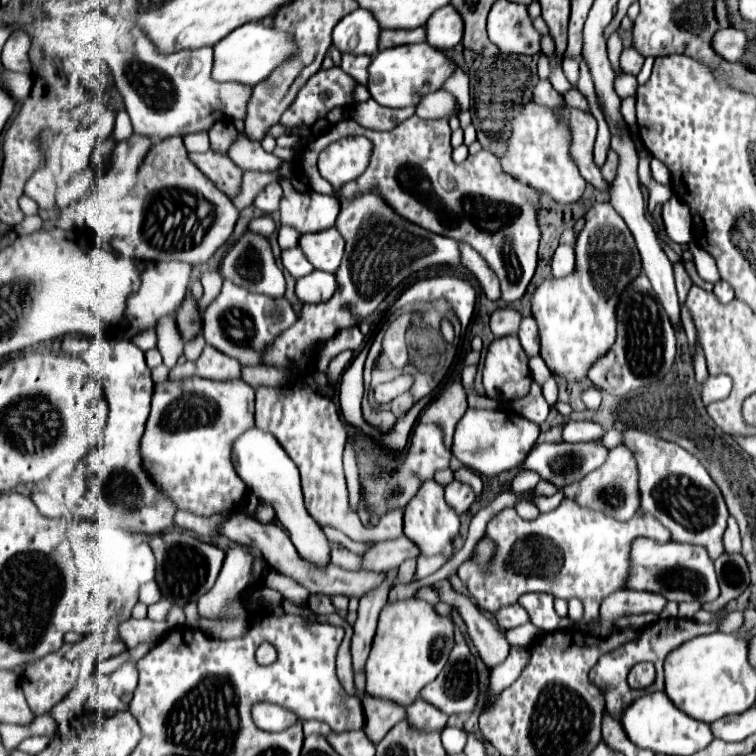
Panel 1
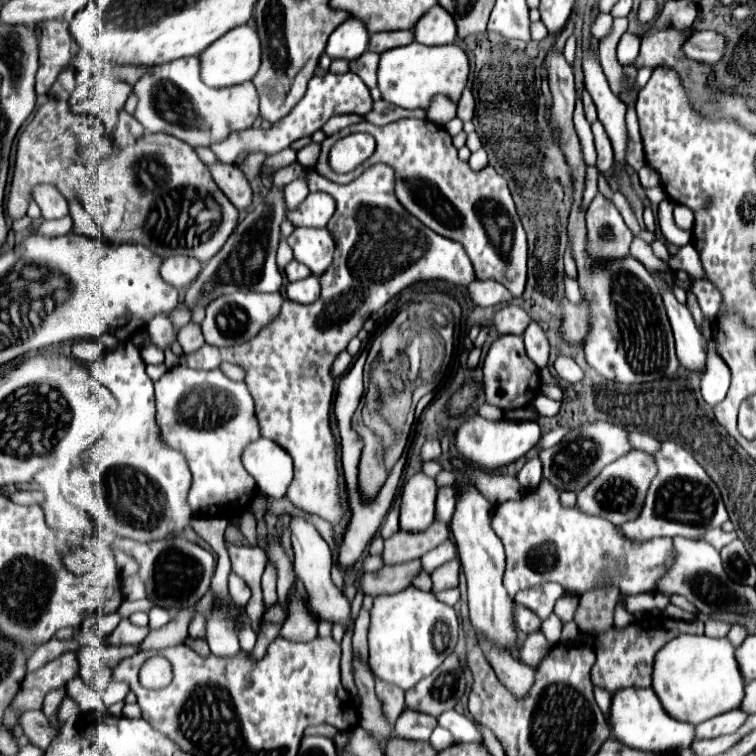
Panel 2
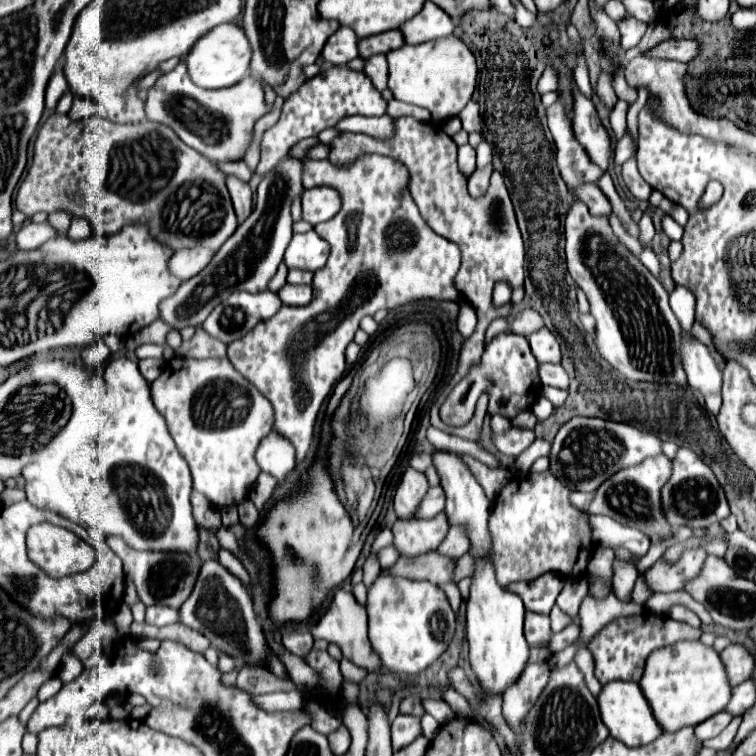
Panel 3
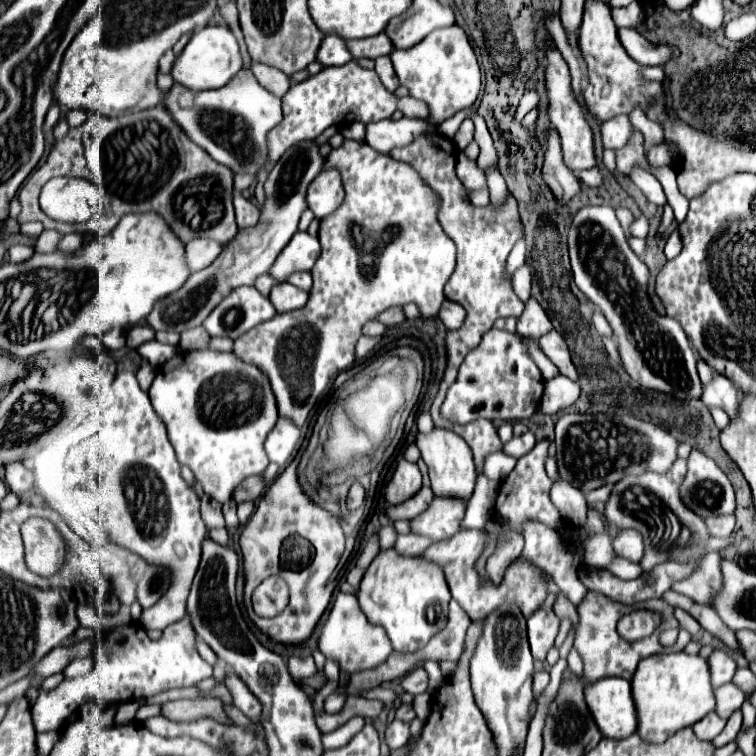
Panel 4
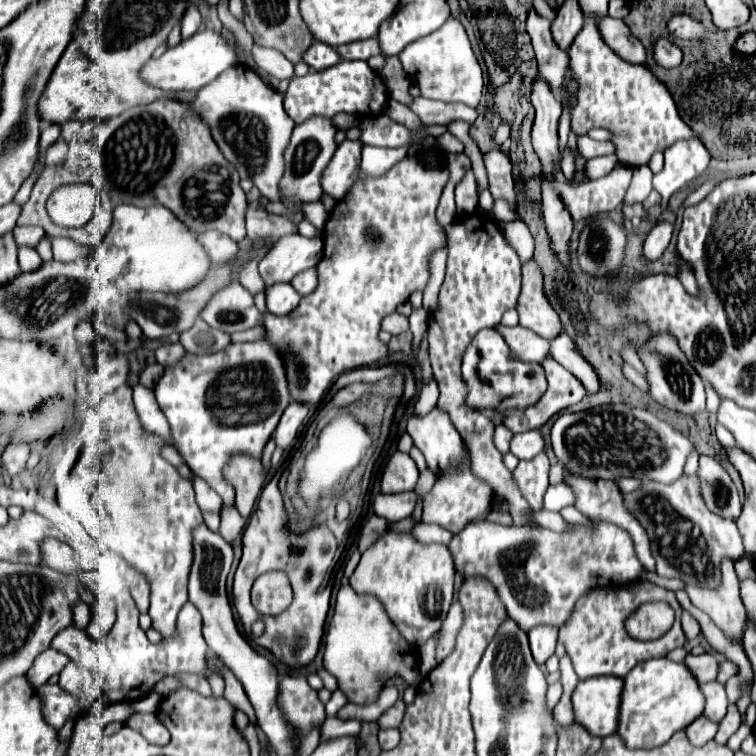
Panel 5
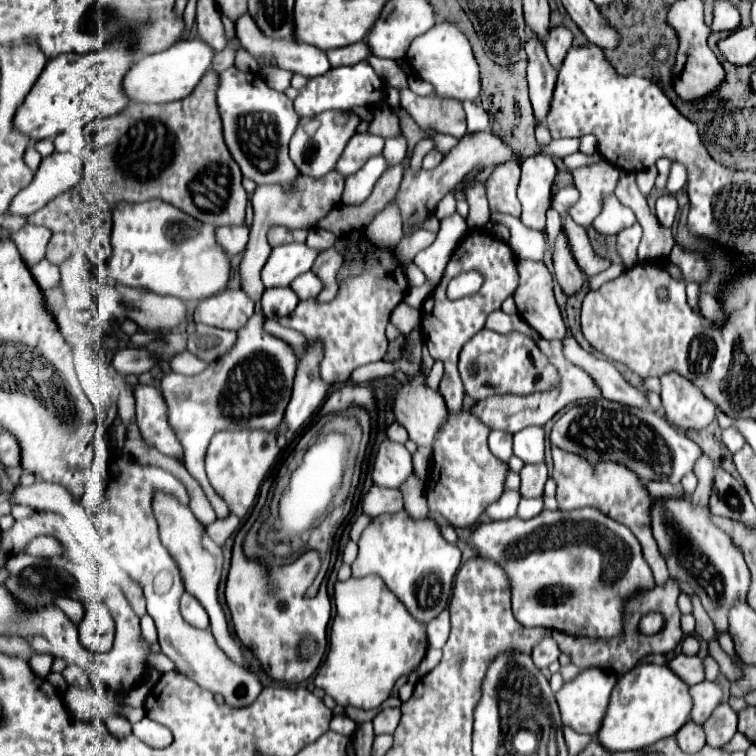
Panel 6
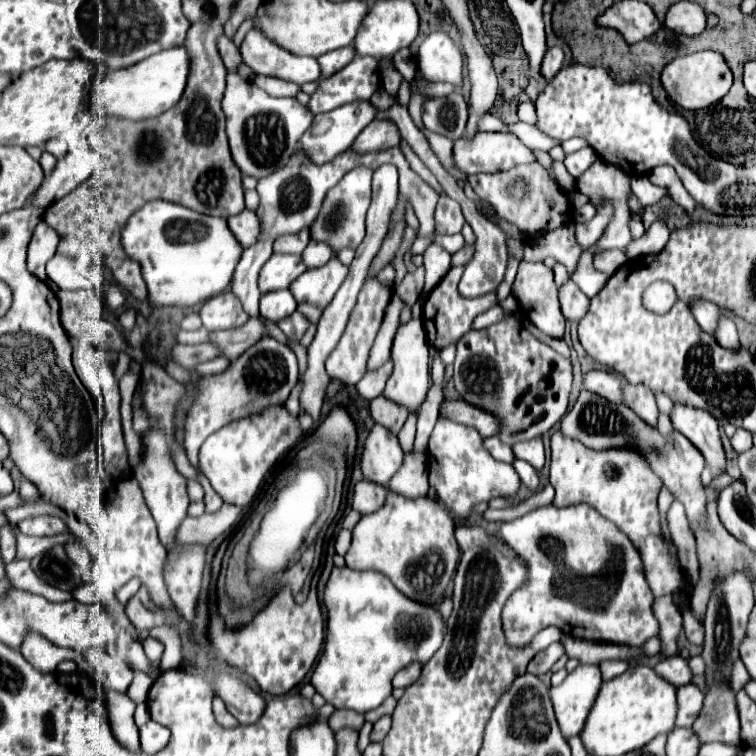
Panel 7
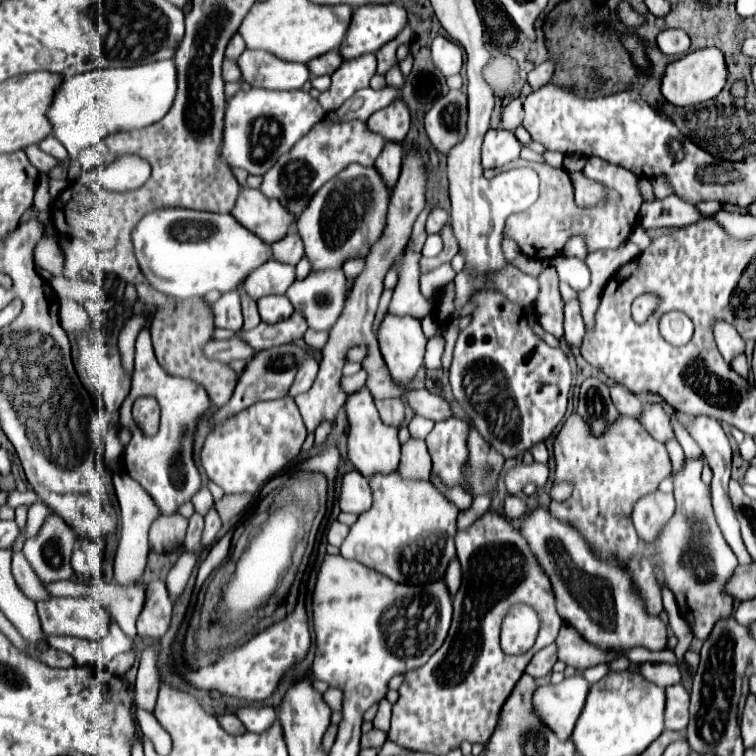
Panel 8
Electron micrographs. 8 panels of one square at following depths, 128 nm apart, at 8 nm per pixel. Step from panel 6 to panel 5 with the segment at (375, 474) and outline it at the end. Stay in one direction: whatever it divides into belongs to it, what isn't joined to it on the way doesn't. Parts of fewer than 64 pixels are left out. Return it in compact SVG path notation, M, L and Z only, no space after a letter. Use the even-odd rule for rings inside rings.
M394 452L382 474L382 494L400 494L414 490L418 482L418 468L404 452Z

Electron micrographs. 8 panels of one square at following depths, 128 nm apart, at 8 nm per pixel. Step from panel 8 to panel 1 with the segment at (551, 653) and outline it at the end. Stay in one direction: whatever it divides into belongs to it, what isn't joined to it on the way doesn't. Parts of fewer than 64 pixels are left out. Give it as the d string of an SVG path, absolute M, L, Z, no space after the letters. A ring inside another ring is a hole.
M520 604L504 606L494 616L496 616L496 622L500 628L516 628L516 626L528 622L528 614L524 612L524 608L520 608Z

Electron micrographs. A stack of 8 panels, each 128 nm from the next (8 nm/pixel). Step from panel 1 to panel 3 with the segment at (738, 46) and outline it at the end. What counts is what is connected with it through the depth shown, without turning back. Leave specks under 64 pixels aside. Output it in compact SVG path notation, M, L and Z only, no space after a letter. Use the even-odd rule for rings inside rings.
M672 38L666 40L662 44L658 44L656 48L652 48L648 52L648 56L660 56L660 58L670 58L670 60L678 60L678 62L690 62L692 58L700 56L702 52L702 44L698 44L692 38Z

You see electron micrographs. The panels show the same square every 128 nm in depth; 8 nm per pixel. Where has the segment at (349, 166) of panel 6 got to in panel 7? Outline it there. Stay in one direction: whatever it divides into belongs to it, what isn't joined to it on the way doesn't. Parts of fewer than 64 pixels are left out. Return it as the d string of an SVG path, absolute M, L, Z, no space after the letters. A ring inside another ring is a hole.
M374 120L370 122L354 140L352 150L354 152L380 152L398 146L400 142L400 132L394 122L388 120Z

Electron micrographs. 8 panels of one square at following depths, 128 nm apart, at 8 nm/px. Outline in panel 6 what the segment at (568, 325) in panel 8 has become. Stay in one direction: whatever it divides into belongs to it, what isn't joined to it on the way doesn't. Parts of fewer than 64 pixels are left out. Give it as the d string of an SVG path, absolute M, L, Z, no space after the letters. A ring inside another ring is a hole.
M560 230L554 242L554 272L566 296L576 294L582 288L582 270L574 260L574 254L570 250L564 230Z

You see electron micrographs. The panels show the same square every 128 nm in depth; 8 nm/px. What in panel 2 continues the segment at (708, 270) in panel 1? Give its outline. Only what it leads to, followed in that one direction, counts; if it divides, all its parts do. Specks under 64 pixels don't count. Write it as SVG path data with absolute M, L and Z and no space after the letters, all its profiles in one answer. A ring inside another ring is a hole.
M692 244L682 246L682 248L678 250L678 254L668 260L668 264L670 264L672 270L684 270L684 272L688 272L688 276L692 276L692 278L696 278L696 280L698 280L698 278L700 278L700 280L706 278L704 272L702 272L704 266L702 266L702 262L700 262L700 256L698 256L698 252L696 252L696 248L694 248Z

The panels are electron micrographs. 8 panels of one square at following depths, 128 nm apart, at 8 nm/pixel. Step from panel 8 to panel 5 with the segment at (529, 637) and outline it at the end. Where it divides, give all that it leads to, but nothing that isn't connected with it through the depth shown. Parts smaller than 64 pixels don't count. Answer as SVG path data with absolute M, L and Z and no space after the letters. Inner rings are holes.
M476 520L452 538L450 554L454 560L454 568L462 576L462 580L480 576L496 588L496 594L504 604L508 616L512 616L524 632L528 632L536 624L560 626L568 618L568 612L572 612L574 602L590 588L614 586L616 582L634 582L638 580L638 574L644 570L642 564L636 560L632 540L624 530L612 524L594 522L594 526L596 530L576 526L572 534L570 532L556 534L546 528L518 528L518 526L506 528L486 520Z

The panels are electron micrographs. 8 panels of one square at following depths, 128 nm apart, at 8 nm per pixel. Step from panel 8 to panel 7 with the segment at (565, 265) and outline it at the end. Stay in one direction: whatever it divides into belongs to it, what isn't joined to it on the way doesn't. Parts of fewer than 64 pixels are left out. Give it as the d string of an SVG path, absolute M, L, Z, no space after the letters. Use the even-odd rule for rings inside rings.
M586 252L586 254L582 256L582 260L580 260L578 270L576 270L570 278L580 286L580 290L582 290L588 298L592 298L592 296L596 296L596 294L602 290L602 286L608 282L610 276L604 274L604 272L594 270L594 268L592 268L592 256Z

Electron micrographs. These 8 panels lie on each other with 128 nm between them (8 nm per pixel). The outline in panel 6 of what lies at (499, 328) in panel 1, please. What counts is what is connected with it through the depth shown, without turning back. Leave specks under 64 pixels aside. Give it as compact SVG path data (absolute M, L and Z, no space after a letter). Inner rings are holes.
M518 260L518 274L520 274L520 284L514 294L516 306L520 316L544 338L544 340L562 340L566 334L566 324L562 320L560 308L554 300L552 292L552 274L544 266L544 262L538 260Z

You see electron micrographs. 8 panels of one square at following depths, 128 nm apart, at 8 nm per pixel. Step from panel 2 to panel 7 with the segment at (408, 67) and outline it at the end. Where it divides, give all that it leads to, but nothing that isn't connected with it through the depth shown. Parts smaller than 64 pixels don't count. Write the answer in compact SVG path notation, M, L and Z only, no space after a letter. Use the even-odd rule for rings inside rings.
M432 32L420 44L416 54L418 70L430 82L448 82L456 90L462 90L464 54L446 32Z

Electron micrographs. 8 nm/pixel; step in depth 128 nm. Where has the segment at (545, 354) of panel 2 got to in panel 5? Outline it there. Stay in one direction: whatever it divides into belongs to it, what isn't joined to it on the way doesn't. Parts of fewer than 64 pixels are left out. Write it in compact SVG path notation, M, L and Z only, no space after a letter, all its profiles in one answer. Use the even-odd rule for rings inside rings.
M562 332L554 340L550 340L550 354L558 364L562 364L566 370L570 370L584 384L588 394L598 392L598 376L596 376L594 368L580 356L580 352L576 350L576 344L572 342L572 338L566 332Z

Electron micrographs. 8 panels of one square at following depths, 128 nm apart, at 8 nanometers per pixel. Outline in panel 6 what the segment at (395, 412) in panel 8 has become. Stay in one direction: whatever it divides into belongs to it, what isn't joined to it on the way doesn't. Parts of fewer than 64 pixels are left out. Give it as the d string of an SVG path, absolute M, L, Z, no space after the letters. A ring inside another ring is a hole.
M394 422L394 424L388 428L388 438L390 438L392 442L398 442L398 444L406 444L406 440L408 440L408 432L406 432L406 428L404 428L402 424Z

